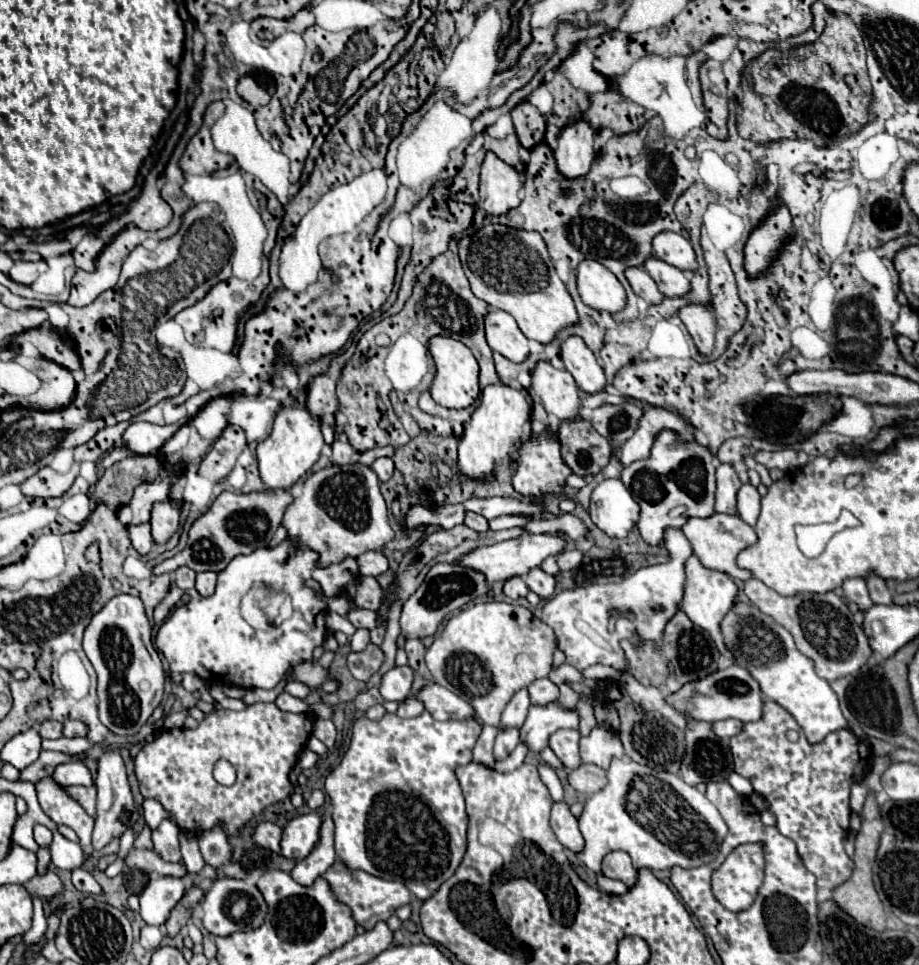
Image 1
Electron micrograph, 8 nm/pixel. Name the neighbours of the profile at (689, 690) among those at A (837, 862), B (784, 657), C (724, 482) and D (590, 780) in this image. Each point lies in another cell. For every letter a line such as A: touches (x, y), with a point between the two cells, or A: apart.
A: touches (760, 717)
B: touches (753, 677)
C: apart
D: apart

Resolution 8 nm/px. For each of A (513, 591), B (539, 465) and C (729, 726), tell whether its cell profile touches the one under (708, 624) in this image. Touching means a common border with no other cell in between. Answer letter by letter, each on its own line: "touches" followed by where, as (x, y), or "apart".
A: apart
B: apart
C: apart

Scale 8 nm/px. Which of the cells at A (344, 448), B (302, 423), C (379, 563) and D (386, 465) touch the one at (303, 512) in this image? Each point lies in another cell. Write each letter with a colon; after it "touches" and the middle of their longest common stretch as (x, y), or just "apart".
A: touches (342, 466)
B: touches (307, 474)
C: touches (369, 551)
D: touches (375, 475)

